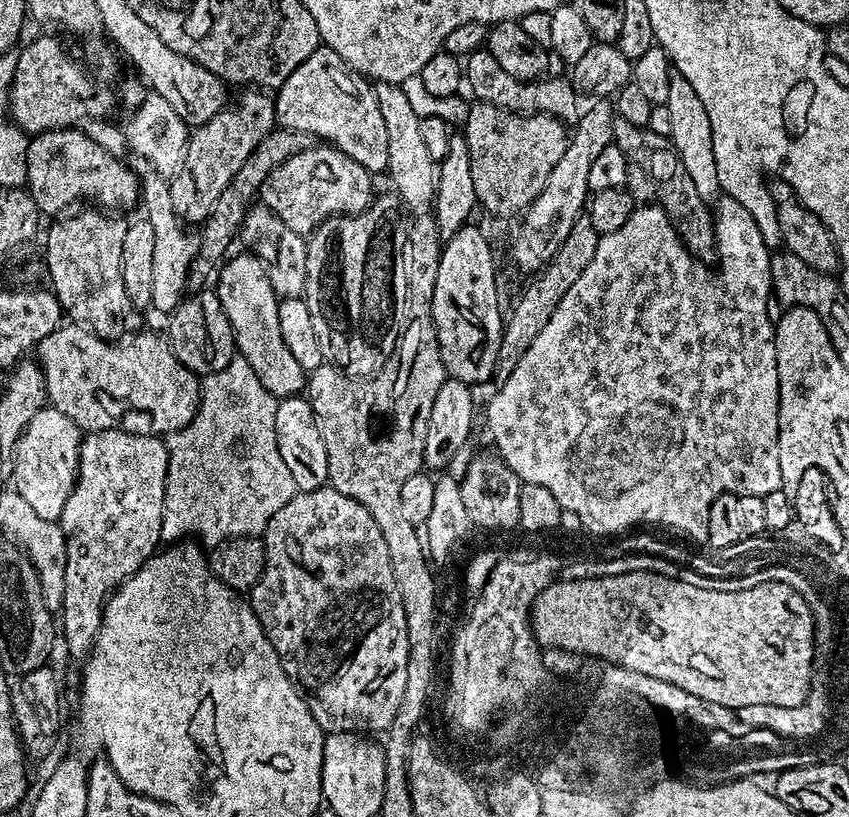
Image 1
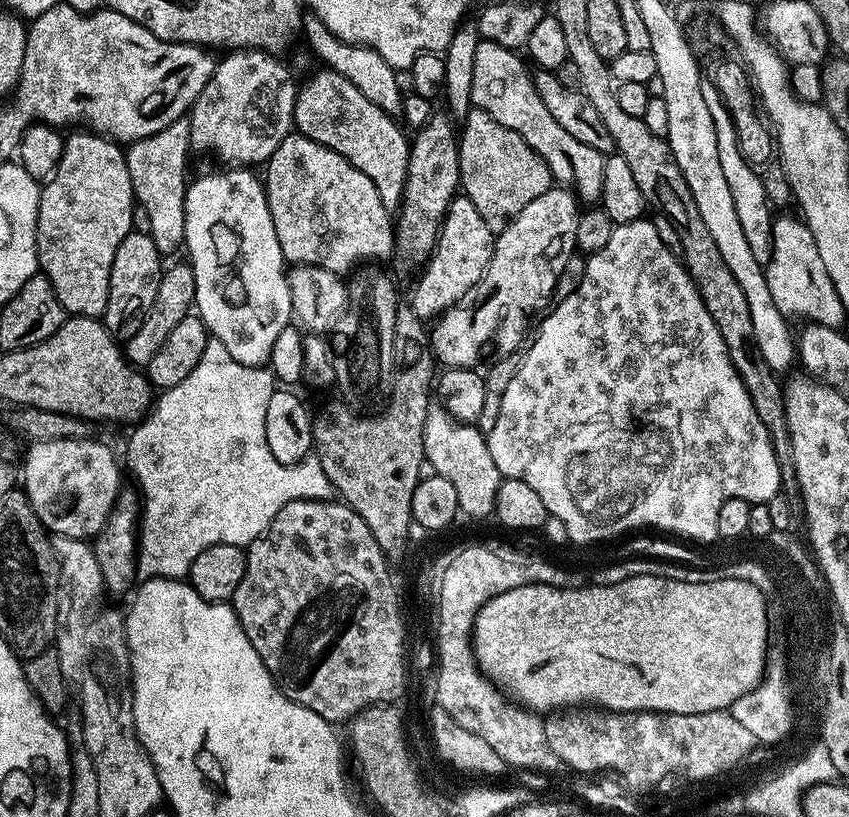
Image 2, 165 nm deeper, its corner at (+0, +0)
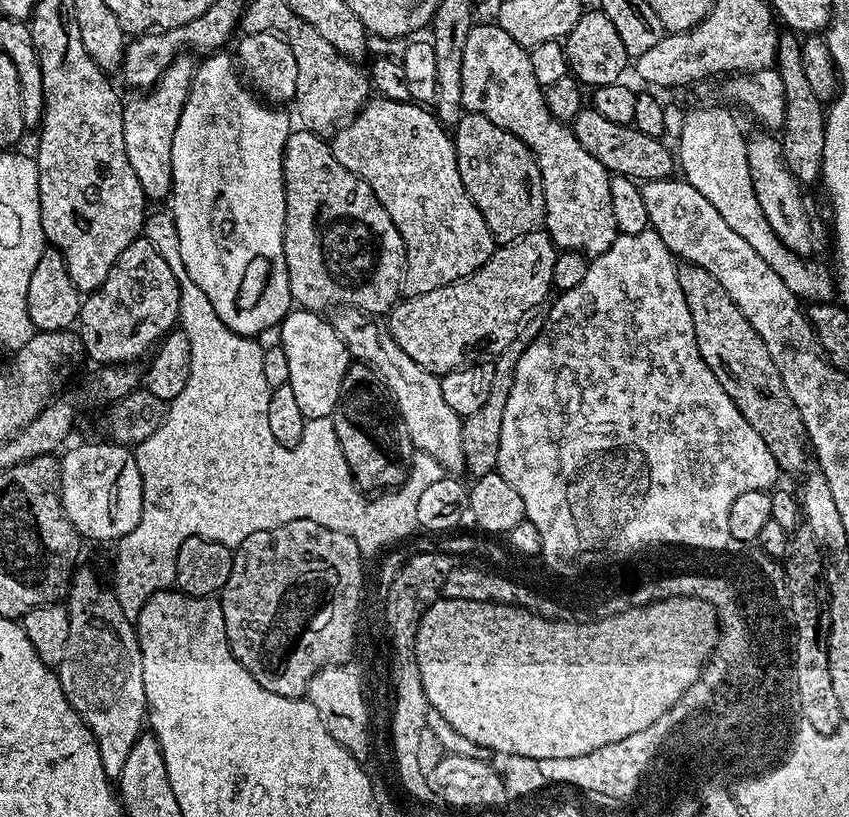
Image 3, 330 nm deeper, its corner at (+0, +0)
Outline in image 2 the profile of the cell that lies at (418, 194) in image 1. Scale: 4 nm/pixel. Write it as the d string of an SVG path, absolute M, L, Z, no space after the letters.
M311 14L305 15L302 20L302 36L308 39L308 44L312 47L312 52L320 60L325 60L327 67L338 73L346 82L358 86L374 106L378 106L384 112L396 114L402 108L402 91L400 92L400 80L397 69L391 68L373 48L367 48L365 44L351 44L342 38L338 38L316 16Z

